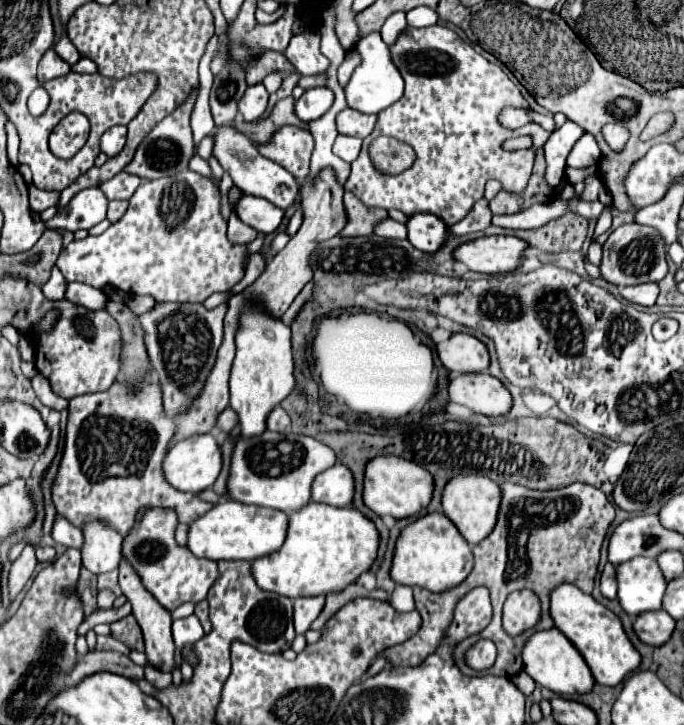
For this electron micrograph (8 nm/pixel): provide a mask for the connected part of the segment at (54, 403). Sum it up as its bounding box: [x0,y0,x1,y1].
[33,374,69,428]

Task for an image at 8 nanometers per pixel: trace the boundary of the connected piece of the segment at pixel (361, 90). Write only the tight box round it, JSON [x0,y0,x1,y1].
[345,34,403,114]

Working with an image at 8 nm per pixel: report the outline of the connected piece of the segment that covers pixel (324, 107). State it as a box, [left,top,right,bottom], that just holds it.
[295,88,335,120]

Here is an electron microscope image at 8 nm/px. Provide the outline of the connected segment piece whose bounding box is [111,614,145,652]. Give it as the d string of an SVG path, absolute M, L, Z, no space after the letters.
M133 614L121 618L119 622L111 624L111 630L113 630L113 636L121 642L125 642L129 648L137 648L137 650L145 650L145 644L143 644L143 632L135 620Z

